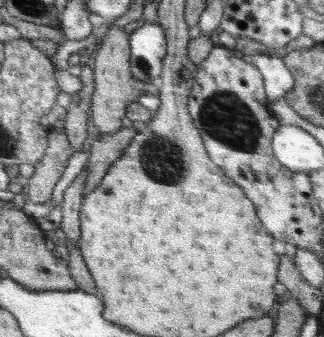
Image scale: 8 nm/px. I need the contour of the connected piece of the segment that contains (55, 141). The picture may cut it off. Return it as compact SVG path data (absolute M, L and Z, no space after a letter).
M49 131L48 155L34 164L33 176L27 184L25 199L41 204L52 198L55 184L65 170L69 158L74 153L71 140L64 131Z

